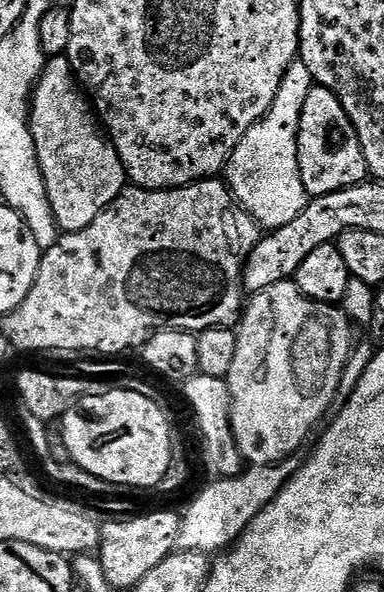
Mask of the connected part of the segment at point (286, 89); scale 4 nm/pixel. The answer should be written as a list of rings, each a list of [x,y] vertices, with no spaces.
[[[295,61],[285,71],[283,85],[275,93],[271,109],[235,145],[229,163],[224,169],[223,179],[242,209],[262,228],[272,229],[295,221],[303,213],[307,202],[305,186],[299,169],[299,117],[303,117],[303,104],[307,93],[315,86],[307,65]]]

